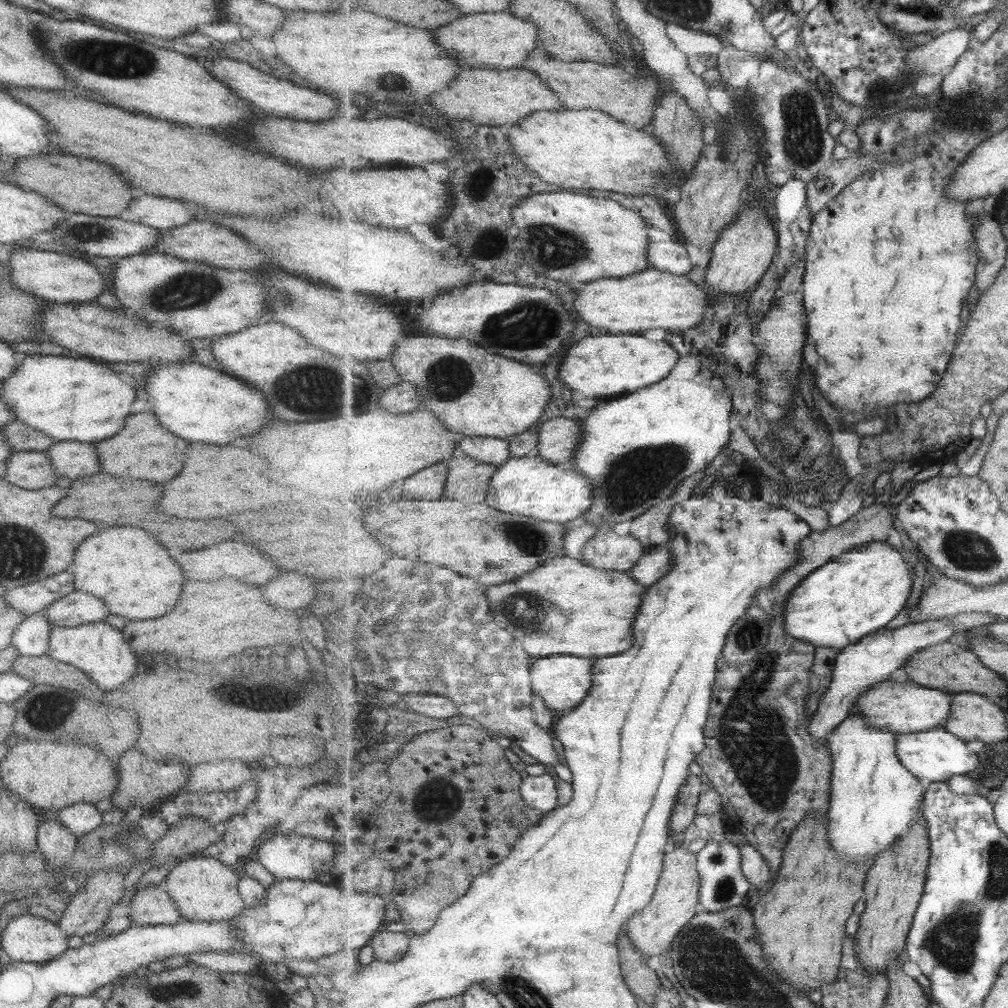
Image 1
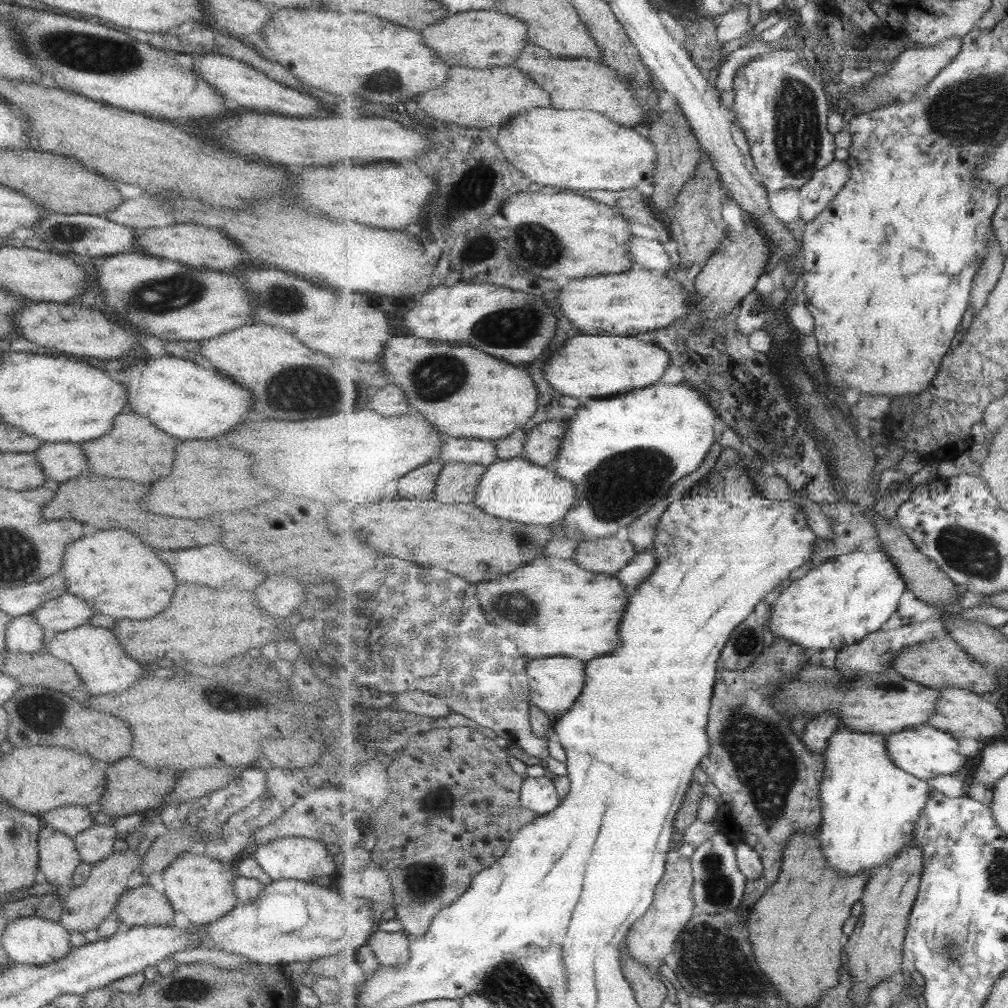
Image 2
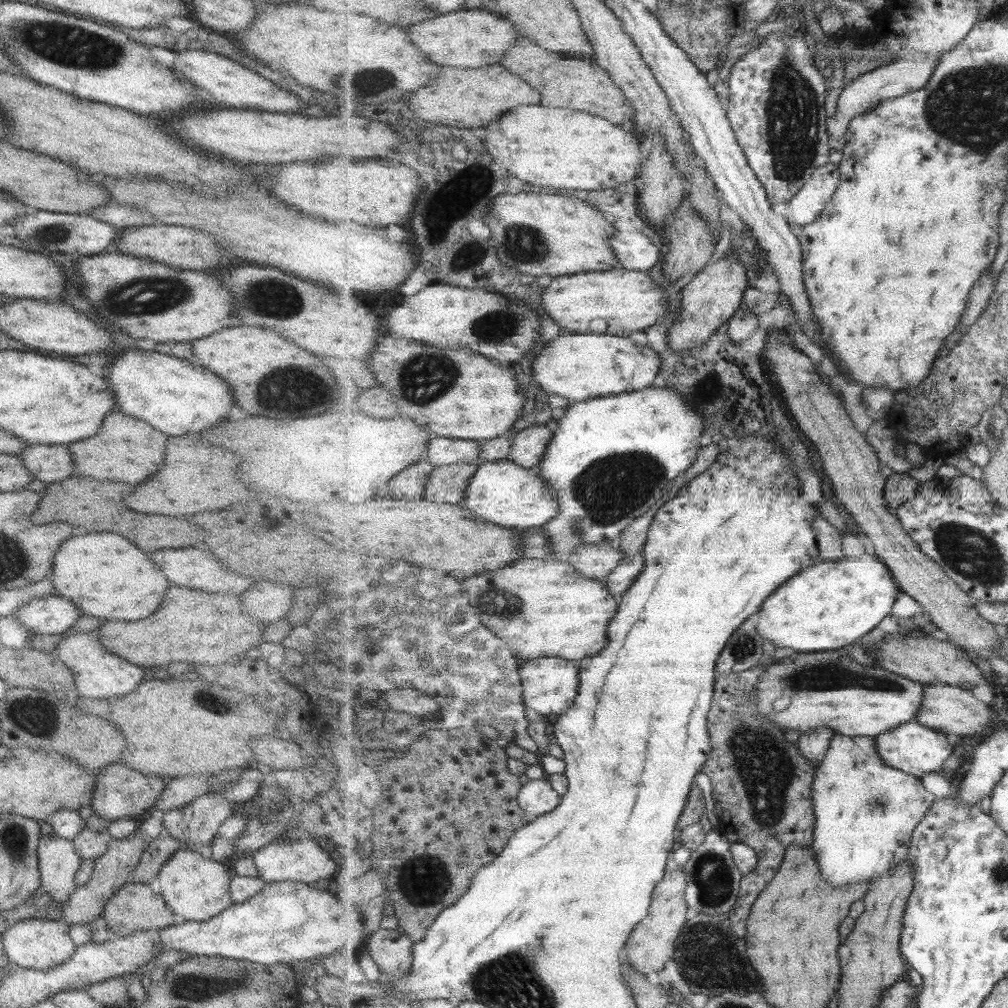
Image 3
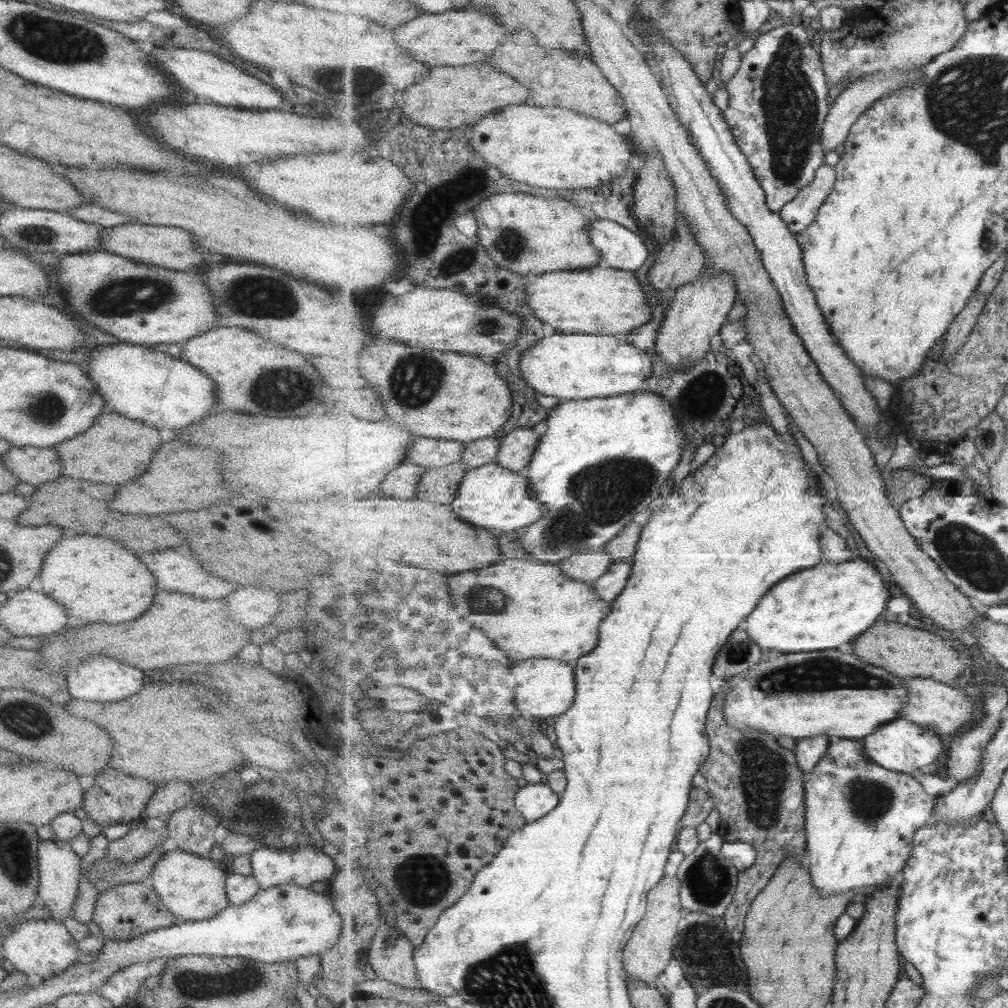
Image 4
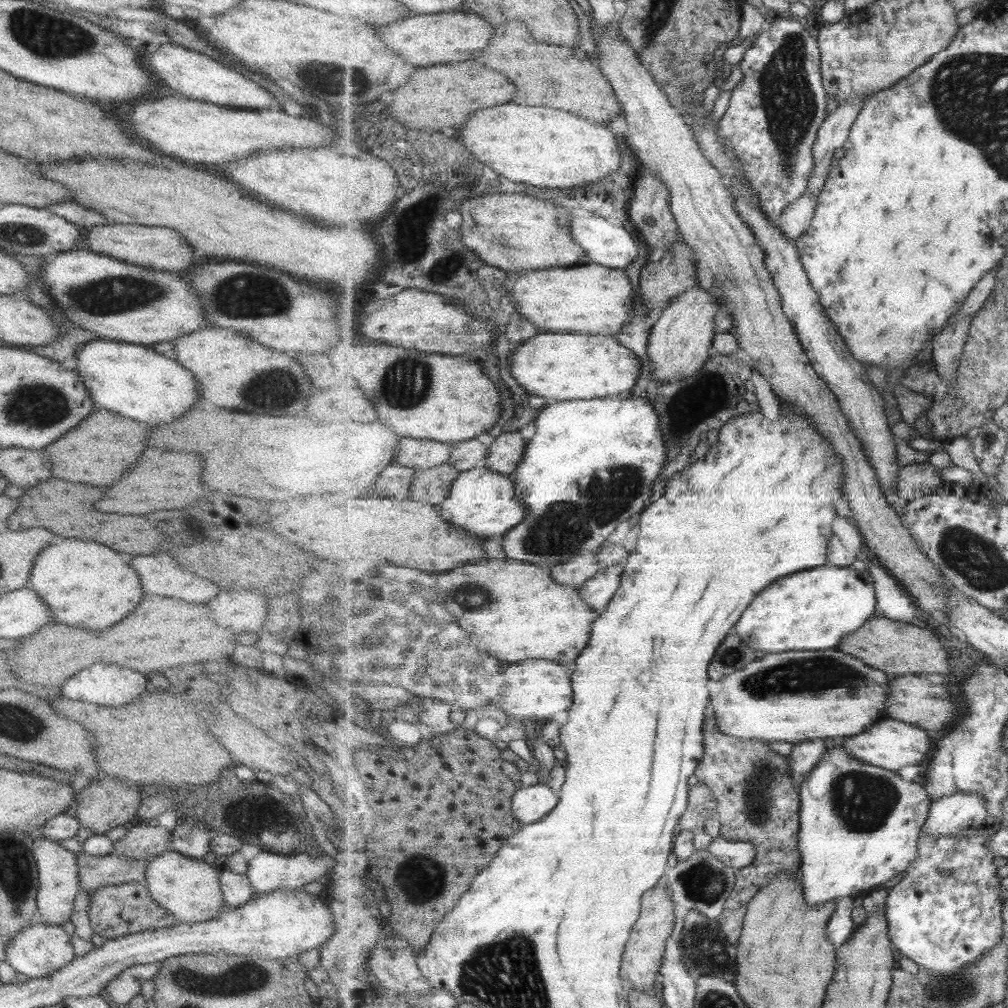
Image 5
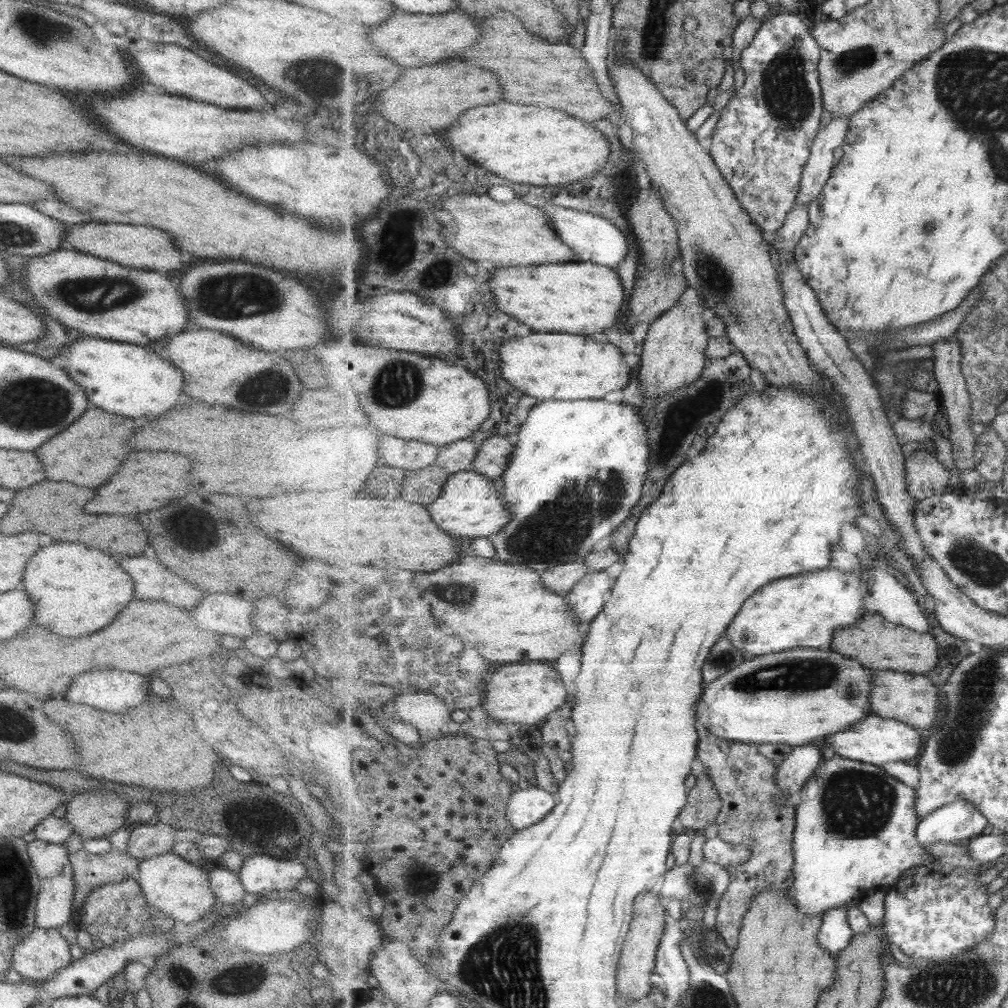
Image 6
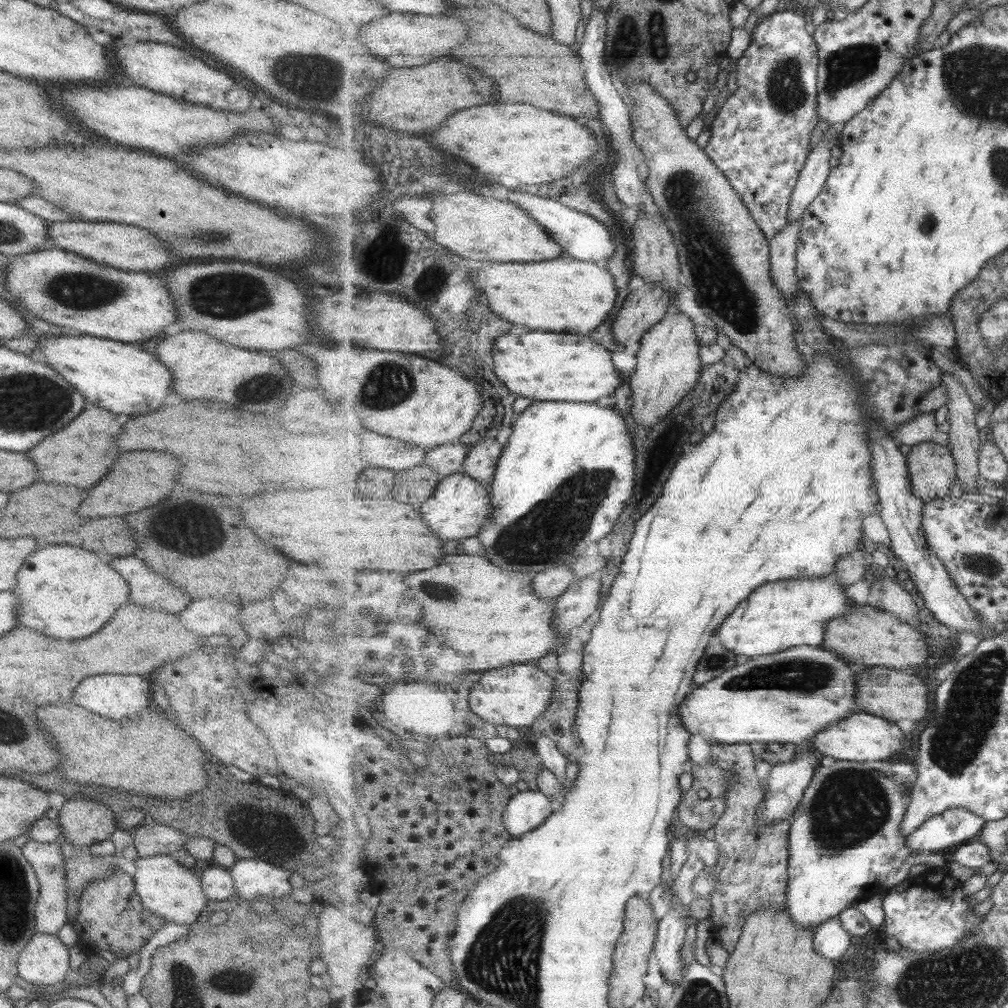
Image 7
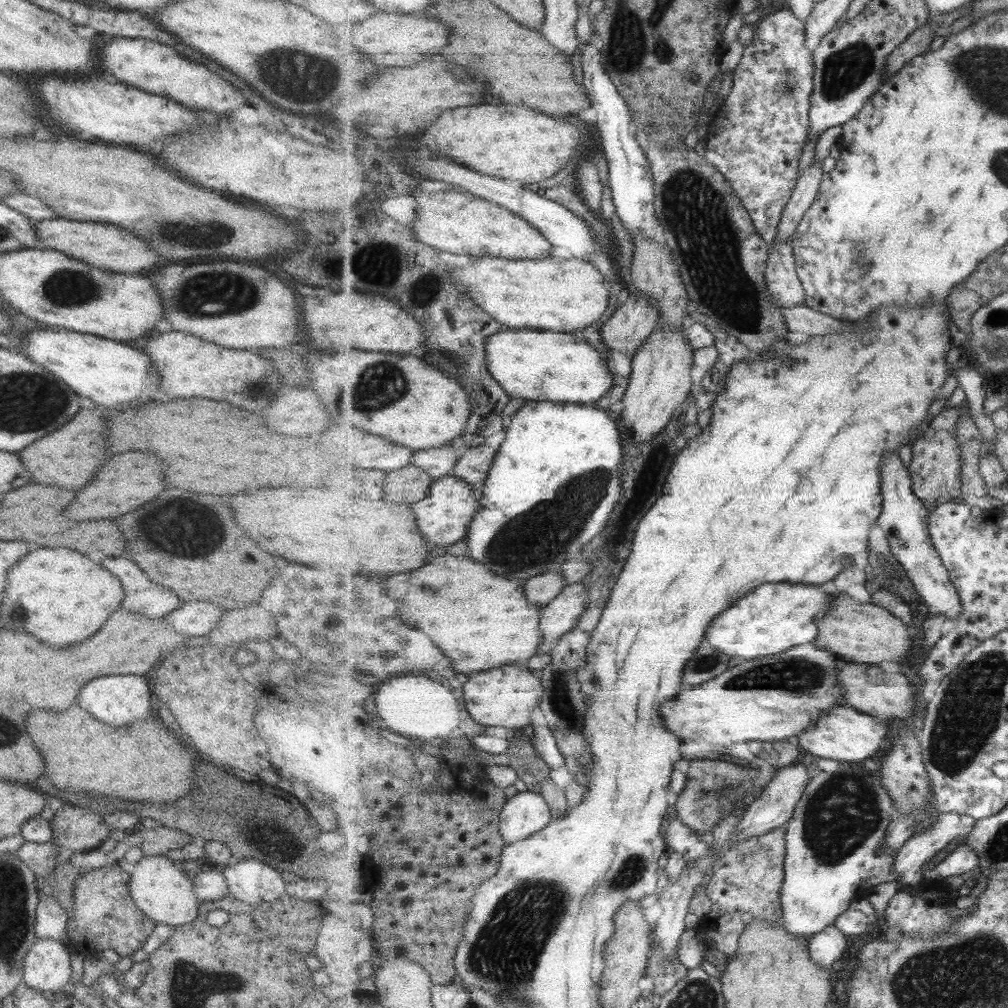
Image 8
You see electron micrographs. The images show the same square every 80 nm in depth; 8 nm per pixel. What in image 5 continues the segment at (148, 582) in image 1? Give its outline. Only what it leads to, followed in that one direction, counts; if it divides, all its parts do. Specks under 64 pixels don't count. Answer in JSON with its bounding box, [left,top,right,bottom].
[28,540,143,630]

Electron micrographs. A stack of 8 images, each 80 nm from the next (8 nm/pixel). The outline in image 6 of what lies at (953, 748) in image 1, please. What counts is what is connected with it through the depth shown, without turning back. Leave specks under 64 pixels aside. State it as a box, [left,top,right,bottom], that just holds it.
[825,714,921,766]

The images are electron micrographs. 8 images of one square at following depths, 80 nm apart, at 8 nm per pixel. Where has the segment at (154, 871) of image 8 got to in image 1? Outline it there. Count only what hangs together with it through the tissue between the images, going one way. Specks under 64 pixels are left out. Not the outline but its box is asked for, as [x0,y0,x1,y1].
[164,854,244,922]

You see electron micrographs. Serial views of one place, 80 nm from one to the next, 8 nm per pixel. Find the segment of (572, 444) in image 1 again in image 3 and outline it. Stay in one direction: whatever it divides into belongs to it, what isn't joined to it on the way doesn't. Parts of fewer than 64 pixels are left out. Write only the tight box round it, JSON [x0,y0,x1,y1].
[508,424,553,469]

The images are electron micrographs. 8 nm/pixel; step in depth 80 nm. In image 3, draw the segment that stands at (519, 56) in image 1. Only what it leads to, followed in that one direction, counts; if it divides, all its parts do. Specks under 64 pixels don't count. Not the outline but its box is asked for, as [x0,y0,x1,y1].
[409,10,517,68]

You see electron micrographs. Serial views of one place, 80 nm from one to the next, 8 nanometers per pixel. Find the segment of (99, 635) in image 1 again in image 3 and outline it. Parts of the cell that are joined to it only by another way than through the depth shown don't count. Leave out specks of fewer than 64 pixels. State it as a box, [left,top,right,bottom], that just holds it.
[54,630,145,698]

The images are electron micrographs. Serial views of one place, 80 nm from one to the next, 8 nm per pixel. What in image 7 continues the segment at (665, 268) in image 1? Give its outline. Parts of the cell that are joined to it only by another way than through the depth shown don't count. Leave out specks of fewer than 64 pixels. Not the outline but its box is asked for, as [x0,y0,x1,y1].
[506,190,616,265]

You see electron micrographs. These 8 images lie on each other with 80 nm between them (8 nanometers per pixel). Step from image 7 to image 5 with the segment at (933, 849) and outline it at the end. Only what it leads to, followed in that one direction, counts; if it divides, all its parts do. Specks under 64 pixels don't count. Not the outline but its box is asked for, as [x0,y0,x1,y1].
[922,792,987,837]

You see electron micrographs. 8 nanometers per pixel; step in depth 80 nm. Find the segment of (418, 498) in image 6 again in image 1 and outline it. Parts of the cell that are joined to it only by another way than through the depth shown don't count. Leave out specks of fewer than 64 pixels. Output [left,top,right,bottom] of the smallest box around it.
[442,455,496,502]

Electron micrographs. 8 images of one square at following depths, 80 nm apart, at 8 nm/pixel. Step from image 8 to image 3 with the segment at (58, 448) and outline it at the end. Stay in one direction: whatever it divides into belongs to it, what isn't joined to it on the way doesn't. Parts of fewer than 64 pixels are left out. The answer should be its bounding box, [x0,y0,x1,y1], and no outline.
[66,411,163,484]

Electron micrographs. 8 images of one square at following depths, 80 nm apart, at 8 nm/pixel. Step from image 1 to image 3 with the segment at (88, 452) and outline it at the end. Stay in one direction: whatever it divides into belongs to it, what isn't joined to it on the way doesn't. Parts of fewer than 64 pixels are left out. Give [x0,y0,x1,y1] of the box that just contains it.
[15,445,73,484]

